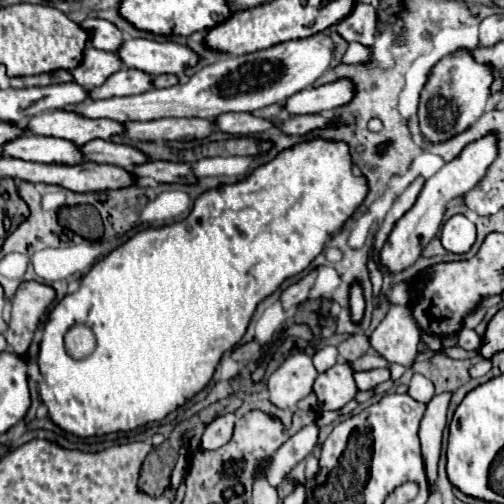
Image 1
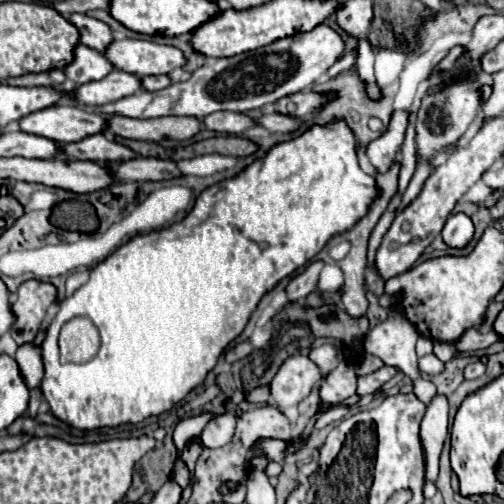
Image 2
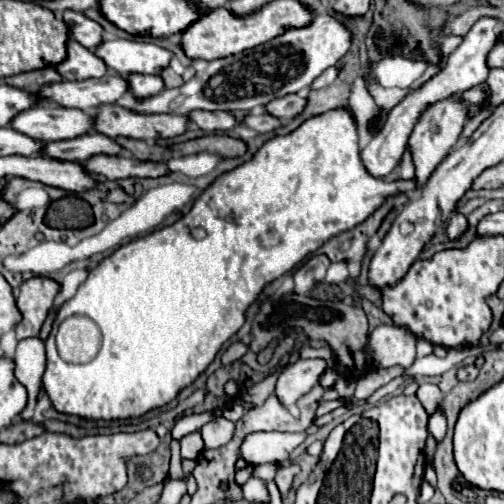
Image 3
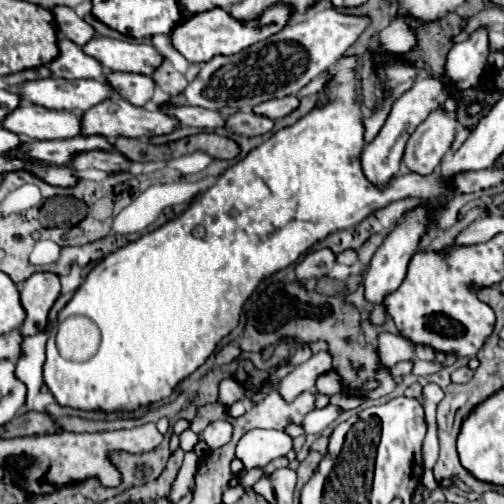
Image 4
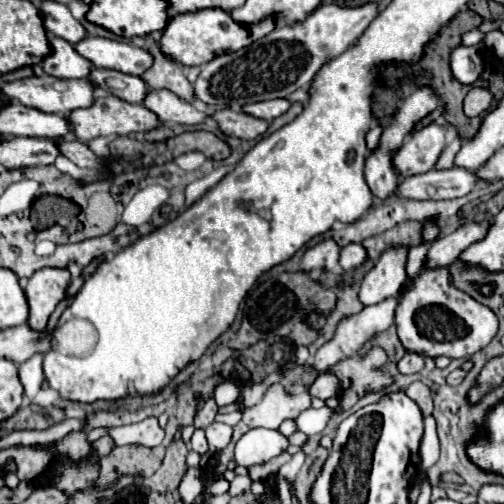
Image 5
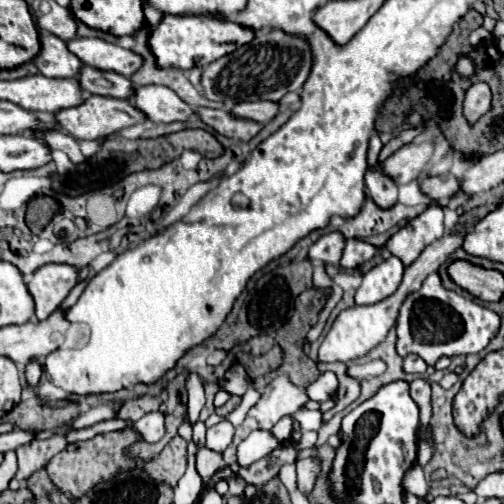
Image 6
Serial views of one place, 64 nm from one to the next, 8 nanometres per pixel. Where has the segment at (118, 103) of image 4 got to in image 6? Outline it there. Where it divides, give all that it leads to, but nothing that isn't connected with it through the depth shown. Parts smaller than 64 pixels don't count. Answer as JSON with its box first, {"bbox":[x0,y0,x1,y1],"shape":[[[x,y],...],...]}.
{"bbox":[54,94,146,140],"shape":[[[86,94],[84,104],[78,104],[76,108],[62,108],[60,112],[54,112],[54,120],[60,124],[60,128],[64,128],[76,140],[98,140],[98,138],[108,138],[110,134],[116,134],[126,126],[142,122],[142,120],[146,120],[146,116],[138,108],[134,108],[128,100]]]}

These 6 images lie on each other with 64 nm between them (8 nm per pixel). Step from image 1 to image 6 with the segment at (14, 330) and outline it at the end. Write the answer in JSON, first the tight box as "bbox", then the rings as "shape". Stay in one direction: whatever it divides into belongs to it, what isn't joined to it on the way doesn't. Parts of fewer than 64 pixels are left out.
{"bbox":[28,264,80,320],"shape":[[[44,264],[28,282],[28,290],[36,302],[36,318],[46,320],[70,294],[78,282],[80,268],[72,264]]]}

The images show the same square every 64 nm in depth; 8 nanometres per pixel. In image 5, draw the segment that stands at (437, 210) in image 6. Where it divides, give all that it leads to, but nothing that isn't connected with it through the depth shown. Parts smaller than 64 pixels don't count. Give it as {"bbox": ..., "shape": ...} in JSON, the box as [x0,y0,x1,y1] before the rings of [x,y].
{"bbox":[396,220,498,358],"shape":[[[426,220],[422,228],[422,244],[408,248],[408,276],[412,280],[410,290],[404,292],[396,308],[396,328],[398,338],[406,352],[416,352],[433,358],[464,358],[480,352],[498,332],[498,318],[488,308],[470,298],[468,294],[456,290],[450,284],[446,268],[422,270],[428,247],[440,233],[440,228],[432,220]]]}

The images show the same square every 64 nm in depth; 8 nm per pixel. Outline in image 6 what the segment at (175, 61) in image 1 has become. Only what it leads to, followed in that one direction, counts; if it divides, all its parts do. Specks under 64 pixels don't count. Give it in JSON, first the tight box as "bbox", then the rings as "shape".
{"bbox":[68,38,142,76],"shape":[[[76,38],[68,40],[68,50],[80,58],[82,64],[96,70],[110,70],[122,76],[134,74],[142,66],[142,58],[132,50],[110,44],[102,38]]]}

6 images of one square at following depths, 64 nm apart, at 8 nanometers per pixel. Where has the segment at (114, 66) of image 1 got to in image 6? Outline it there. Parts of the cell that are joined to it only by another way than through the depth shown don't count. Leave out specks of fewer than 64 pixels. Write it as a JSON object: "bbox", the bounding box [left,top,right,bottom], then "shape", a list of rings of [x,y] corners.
{"bbox":[34,30,82,78],"shape":[[[40,30],[40,56],[36,56],[34,64],[48,78],[76,78],[82,66],[64,40],[44,30]]]}

